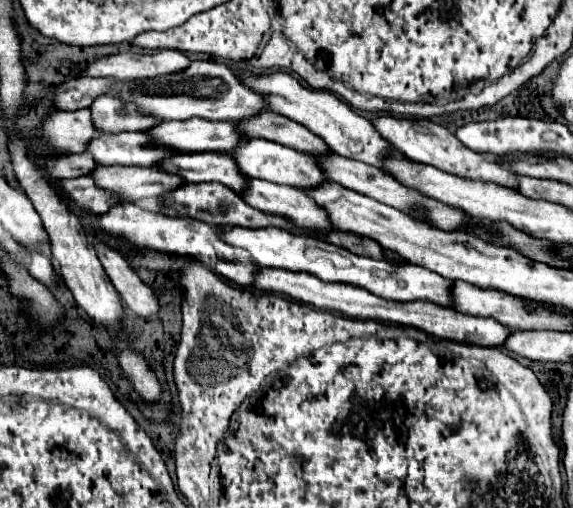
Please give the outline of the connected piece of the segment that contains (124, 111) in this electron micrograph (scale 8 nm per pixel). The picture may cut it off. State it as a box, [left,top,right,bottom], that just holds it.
[91,97,159,133]

